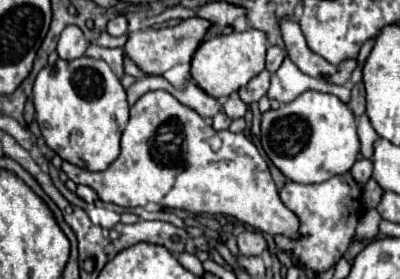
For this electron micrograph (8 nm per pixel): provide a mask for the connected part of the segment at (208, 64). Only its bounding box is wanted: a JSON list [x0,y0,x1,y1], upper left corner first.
[191,28,267,98]

